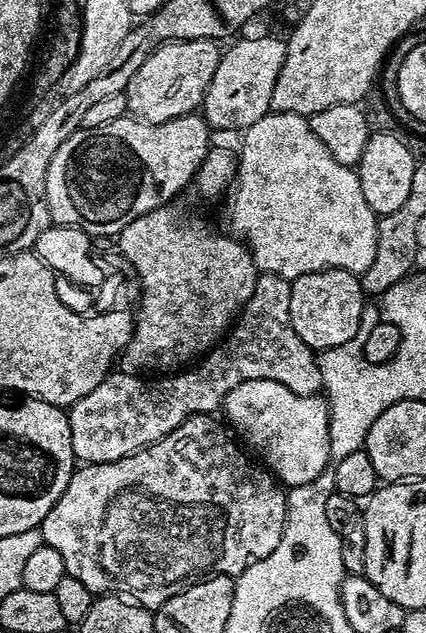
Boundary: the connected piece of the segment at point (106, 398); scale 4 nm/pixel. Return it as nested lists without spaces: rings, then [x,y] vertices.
[[[274,273],[257,274],[254,293],[250,297],[250,301],[246,301],[243,311],[240,312],[236,322],[232,324],[226,337],[221,338],[218,345],[213,347],[195,365],[189,366],[179,373],[168,373],[163,377],[149,379],[139,375],[110,373],[97,387],[90,389],[90,393],[86,393],[86,397],[73,403],[67,412],[72,448],[77,460],[81,464],[91,465],[118,461],[122,457],[133,455],[135,451],[140,451],[151,443],[156,443],[174,429],[178,429],[178,425],[182,425],[182,421],[186,421],[192,415],[215,412],[215,407],[217,410],[223,404],[227,394],[244,381],[265,379],[266,381],[276,381],[279,385],[292,389],[296,394],[317,394],[322,387],[320,364],[312,348],[304,344],[302,337],[298,337],[298,333],[294,333],[294,329],[290,325],[291,288],[289,280],[278,277]]]

